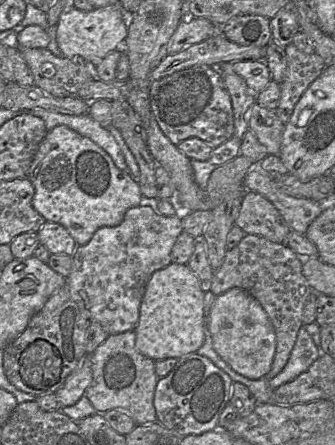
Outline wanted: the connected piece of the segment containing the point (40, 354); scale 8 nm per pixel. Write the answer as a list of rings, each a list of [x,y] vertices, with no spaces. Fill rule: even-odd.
[[[45,340],[31,344],[21,356],[24,383],[35,389],[48,389],[59,382],[62,358],[59,351]]]

